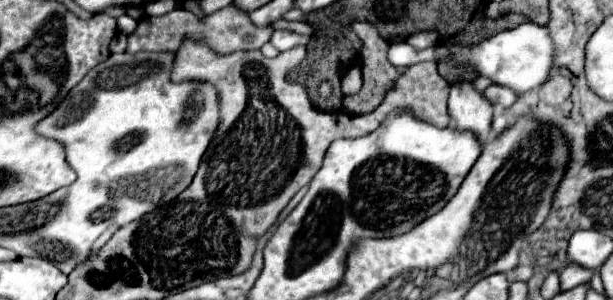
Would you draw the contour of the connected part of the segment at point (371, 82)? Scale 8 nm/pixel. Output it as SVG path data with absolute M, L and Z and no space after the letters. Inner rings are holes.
M354 21L349 25L349 28L352 29L355 34L363 42L363 48L361 48L361 60L363 60L363 86L357 94L351 94L343 100L343 108L349 112L349 114L367 114L367 112L373 112L383 96L389 92L389 88L393 88L393 82L405 72L403 68L395 68L387 62L387 50L389 50L389 42L385 42L377 28L373 28L373 24L369 22L359 22Z

